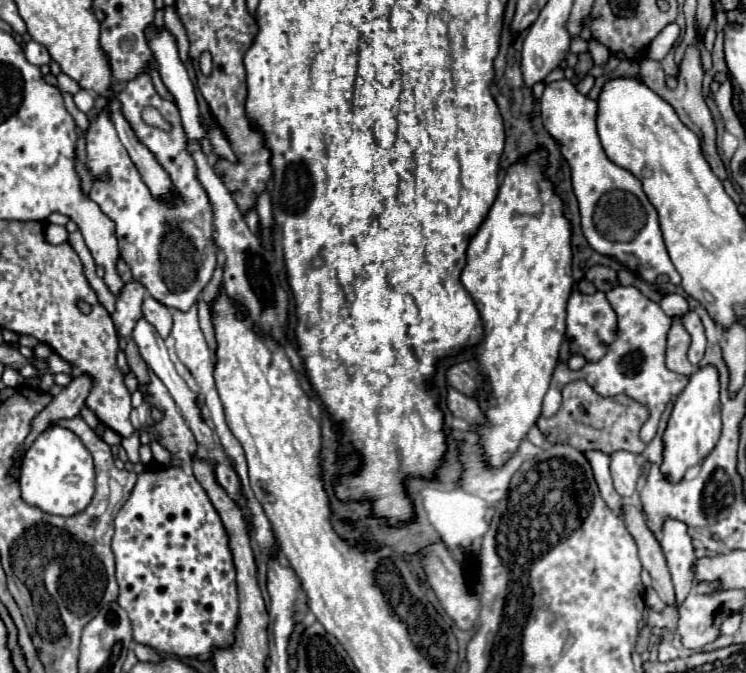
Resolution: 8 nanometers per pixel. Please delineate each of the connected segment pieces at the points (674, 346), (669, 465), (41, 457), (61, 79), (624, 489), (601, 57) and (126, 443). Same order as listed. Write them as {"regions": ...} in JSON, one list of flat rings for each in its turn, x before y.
{"regions":[[[675,317,671,331,667,335,667,353,665,353,665,363,669,371,681,373,685,377,689,377,695,367,689,363,687,359,687,349,689,349,689,333,683,329,681,319]],[[707,365,689,377,687,387,677,395,667,431,663,435,665,451,661,471,671,479,679,481,685,471,697,463,715,447,721,433,721,401,719,401,719,375,717,367]],[[61,425,47,427,23,457,19,475,21,499,49,515,73,517,91,503,95,493,95,467,89,449,73,431]],[[59,73,59,75,57,75,57,83,59,83,59,89,61,89,61,91,71,93,71,95,75,95,77,91,81,91,81,85,79,85,75,79,71,79,69,75,65,75,65,73]],[[615,451,611,455,611,475,613,475,615,491,621,497,631,497,637,489,639,477,641,477,641,467,637,463,637,455,633,455,629,451]],[[591,37,587,43,589,43,589,51,591,51,595,63,597,63,597,65,605,63,607,57,609,57,609,49,607,49,603,43,597,43,597,39,593,39,593,37]],[[136,430,129,438,123,438,121,445,125,449,129,461,136,464,140,461,139,447,140,447,140,431]]]}

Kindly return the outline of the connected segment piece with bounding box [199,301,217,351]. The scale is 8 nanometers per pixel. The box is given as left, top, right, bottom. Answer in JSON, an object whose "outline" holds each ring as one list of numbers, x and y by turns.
{"outline":[[199,301,199,325,201,331,207,339,207,345,211,351,217,351,217,341,215,341,215,329,213,329,213,321,211,321,211,313,209,307,205,305,205,301]]}

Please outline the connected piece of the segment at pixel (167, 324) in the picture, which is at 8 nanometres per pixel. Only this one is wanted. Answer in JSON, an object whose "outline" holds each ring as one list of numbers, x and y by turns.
{"outline":[[145,297,145,307,143,307,143,317,157,329,157,333,165,339,171,333,171,311,159,303,153,297]]}

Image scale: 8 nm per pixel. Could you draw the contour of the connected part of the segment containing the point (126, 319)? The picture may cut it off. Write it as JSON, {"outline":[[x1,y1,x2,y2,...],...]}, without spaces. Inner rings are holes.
{"outline":[[137,281,125,285,125,291,119,295,117,299,117,309,111,315,115,327,117,327,117,337,119,339,127,339,137,323,137,319,141,317,141,303,143,303,143,295,145,295,145,287]]}

